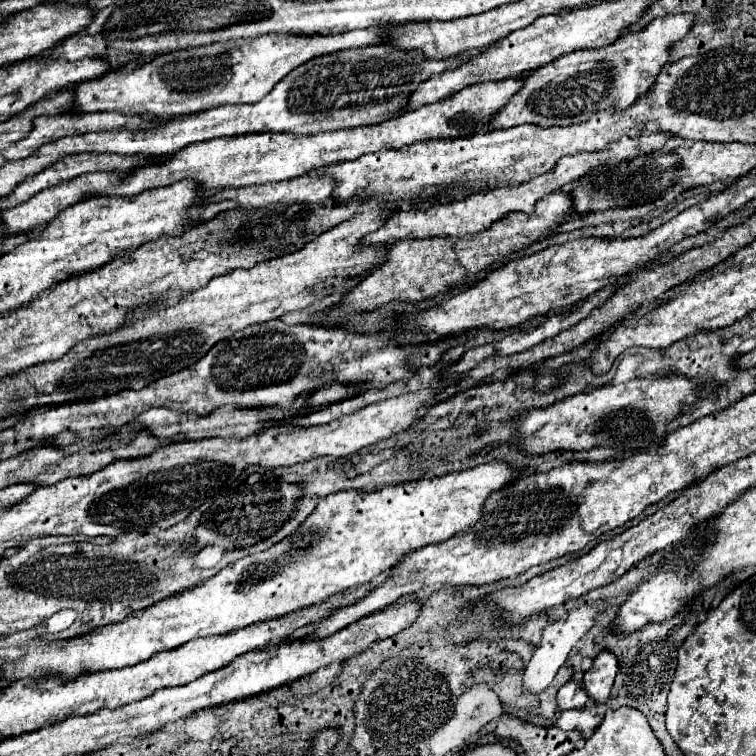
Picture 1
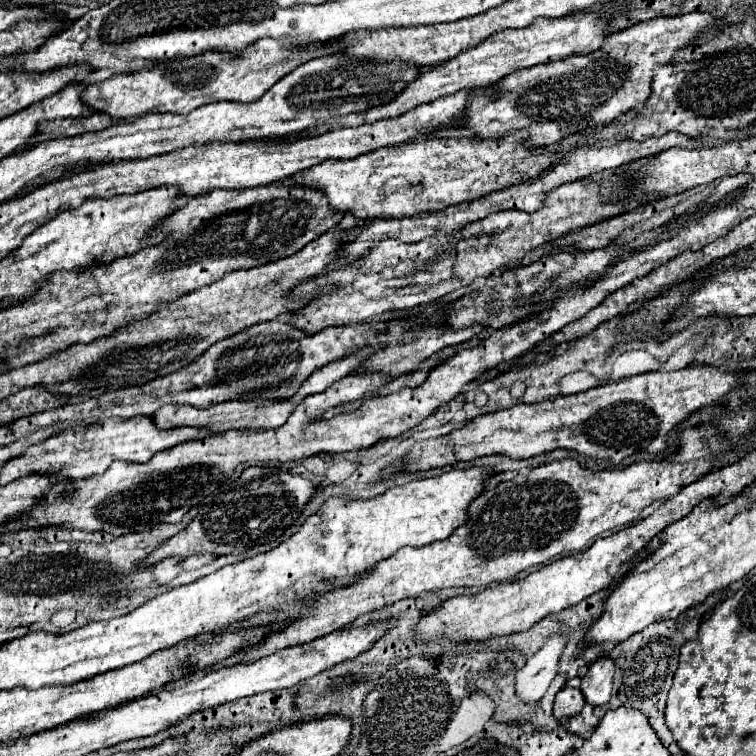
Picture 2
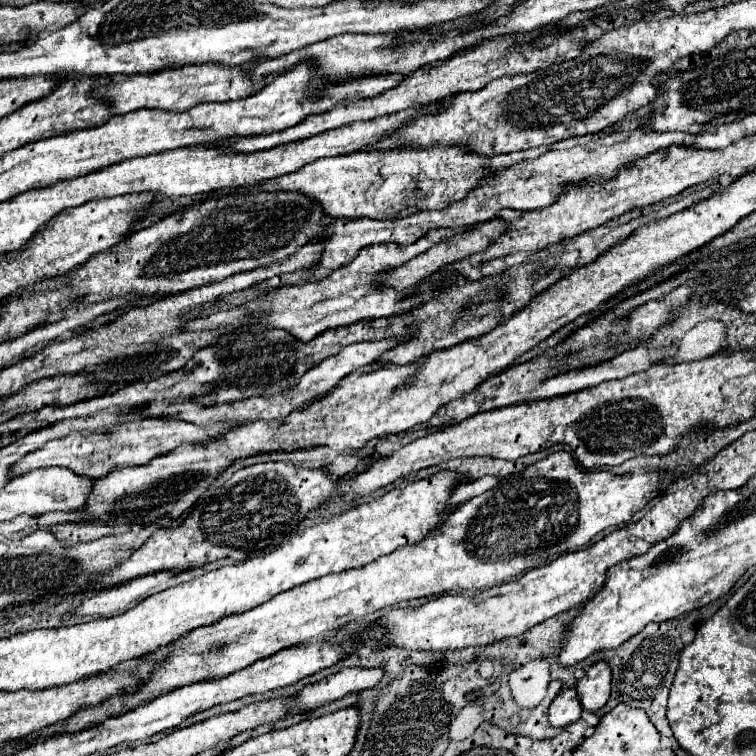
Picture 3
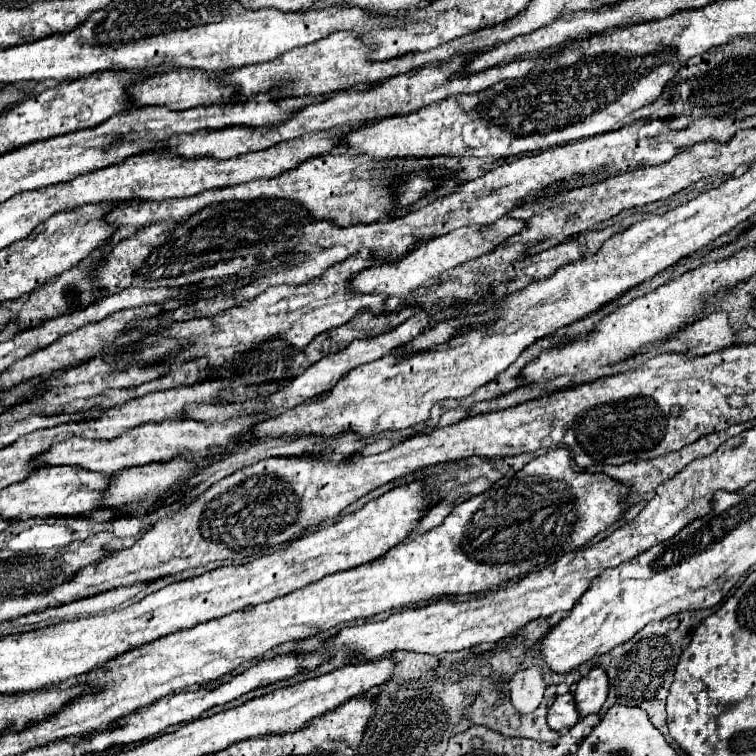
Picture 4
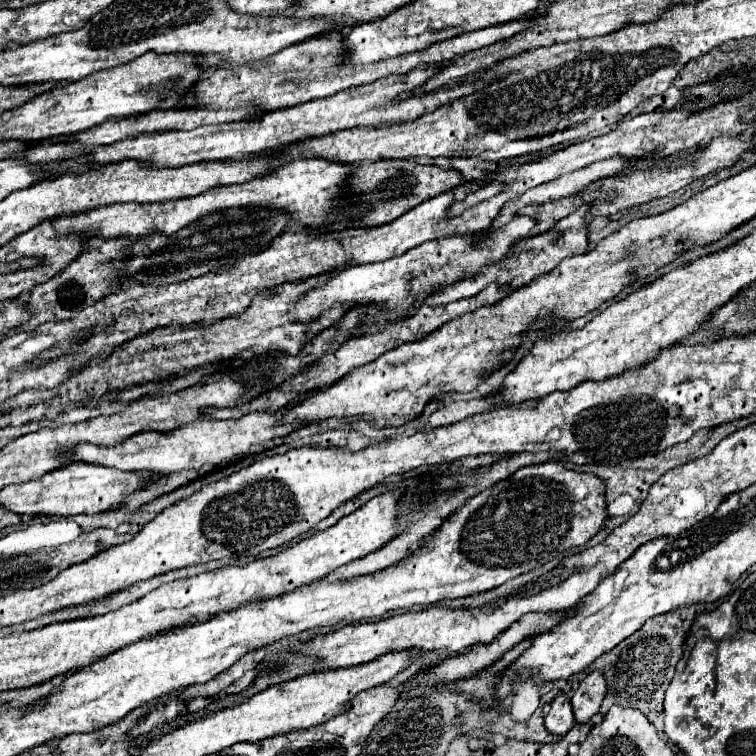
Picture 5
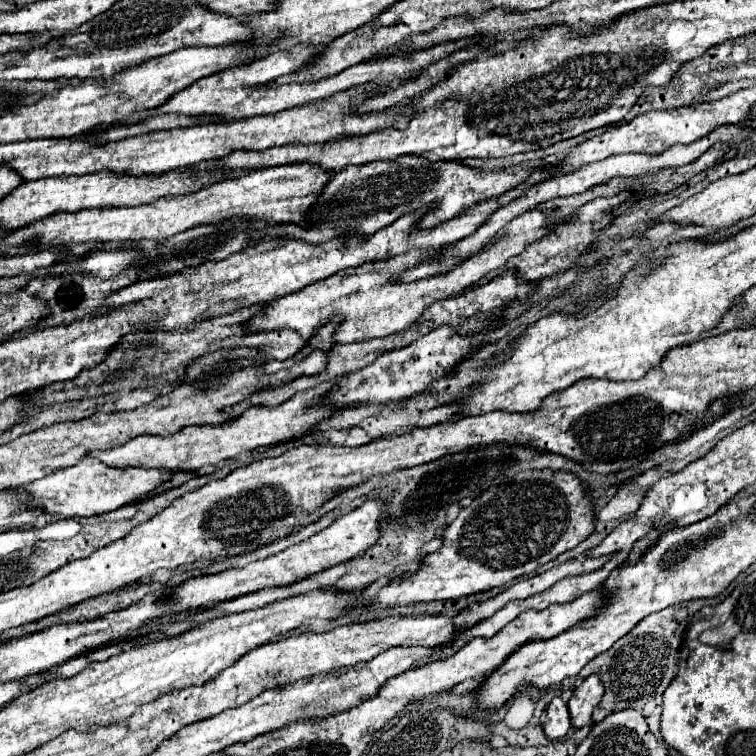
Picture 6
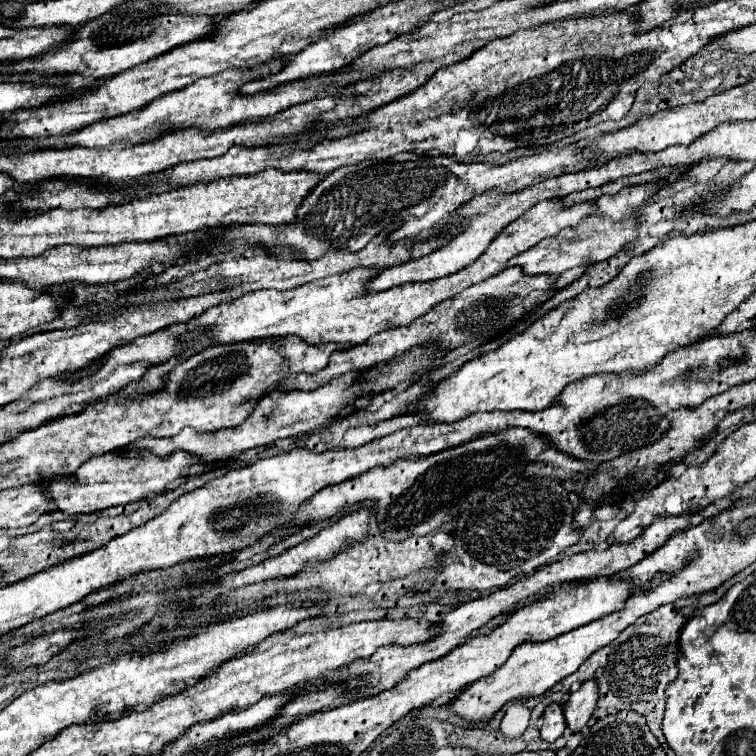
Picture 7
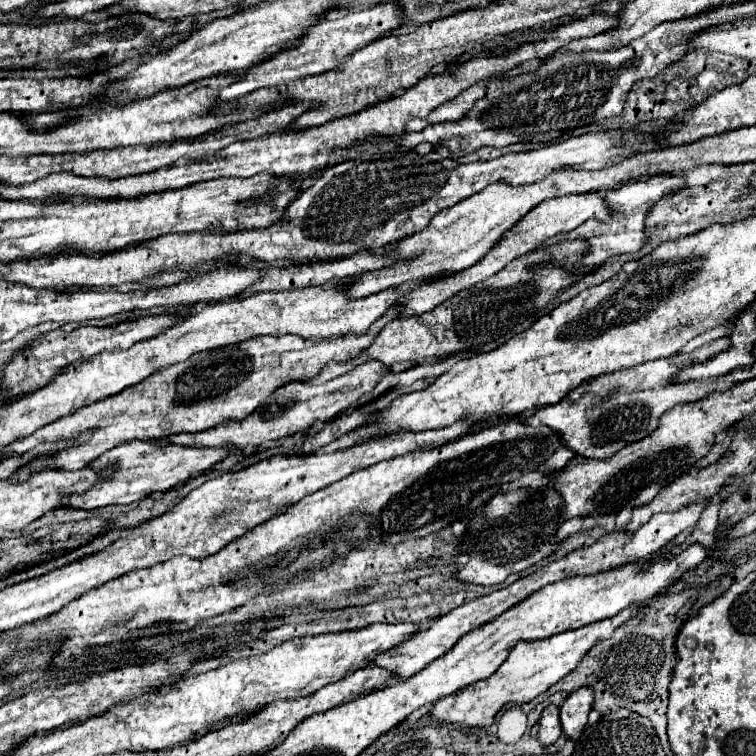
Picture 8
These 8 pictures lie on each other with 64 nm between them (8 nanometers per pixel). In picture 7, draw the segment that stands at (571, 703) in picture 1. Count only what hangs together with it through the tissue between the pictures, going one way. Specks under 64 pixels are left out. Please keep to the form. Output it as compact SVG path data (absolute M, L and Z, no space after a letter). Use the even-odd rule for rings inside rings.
M552 702L546 706L544 716L542 716L542 728L540 728L540 738L544 742L554 742L556 738L560 738L566 730L566 720L562 714L562 706Z

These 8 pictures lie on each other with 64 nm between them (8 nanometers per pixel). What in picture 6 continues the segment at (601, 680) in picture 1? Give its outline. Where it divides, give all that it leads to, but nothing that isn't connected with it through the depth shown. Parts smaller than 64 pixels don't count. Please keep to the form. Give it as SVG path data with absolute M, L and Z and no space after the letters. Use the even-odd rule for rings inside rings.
M596 674L588 676L580 688L574 690L572 698L568 700L570 722L574 728L584 728L592 722L592 712L598 706L604 694L604 686Z

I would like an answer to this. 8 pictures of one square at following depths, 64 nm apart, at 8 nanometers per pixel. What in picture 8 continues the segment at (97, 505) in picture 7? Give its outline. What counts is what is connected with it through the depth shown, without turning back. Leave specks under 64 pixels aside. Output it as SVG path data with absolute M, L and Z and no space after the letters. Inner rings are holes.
M132 440L126 444L120 444L112 450L108 450L104 456L96 458L90 462L94 470L102 470L108 464L116 464L116 470L110 480L102 480L94 488L90 488L86 494L74 494L68 500L70 508L100 508L100 506L110 506L110 504L132 504L142 498L146 498L152 492L166 492L172 486L190 480L198 472L204 472L212 468L214 464L222 462L234 446L218 446L218 448L196 448L196 446L178 446L178 444L166 444L160 446L156 440Z

